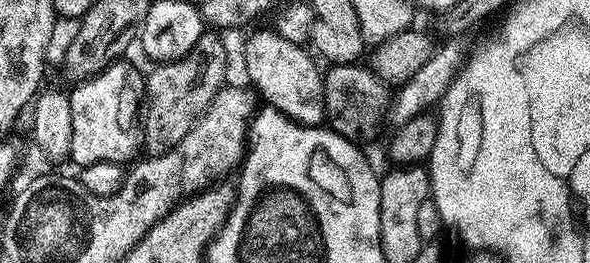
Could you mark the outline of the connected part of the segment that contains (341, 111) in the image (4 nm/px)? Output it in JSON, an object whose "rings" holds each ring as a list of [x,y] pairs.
{"rings":[[[328,66],[323,76],[323,84],[327,110],[325,123],[330,130],[336,131],[338,135],[356,145],[364,145],[363,143],[378,137],[379,130],[383,127],[383,118],[386,120],[389,115],[393,91],[371,72],[370,66]]]}

